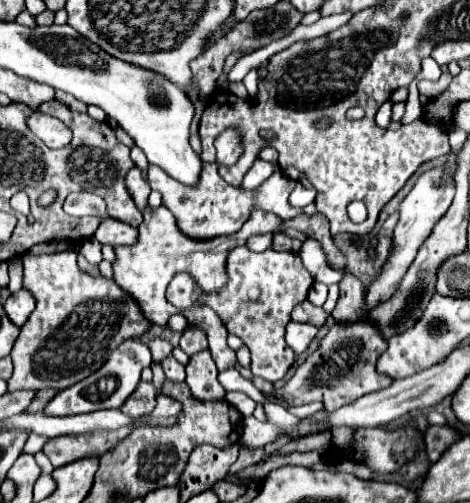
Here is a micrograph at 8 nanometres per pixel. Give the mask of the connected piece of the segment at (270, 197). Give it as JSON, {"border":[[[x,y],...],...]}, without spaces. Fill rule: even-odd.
{"border":[[[203,164],[203,172],[201,172],[201,180],[199,180],[197,188],[187,188],[187,186],[179,184],[177,180],[167,176],[157,166],[149,168],[147,180],[149,180],[153,190],[161,192],[163,204],[177,218],[177,226],[181,228],[181,232],[185,232],[187,236],[197,238],[197,240],[205,240],[205,238],[215,238],[219,234],[233,234],[233,232],[237,232],[247,222],[247,218],[251,216],[253,210],[273,212],[273,214],[277,214],[283,220],[291,220],[297,214],[301,214],[301,210],[291,208],[289,202],[287,202],[291,190],[293,190],[293,180],[287,180],[287,176],[283,176],[281,172],[275,172],[269,180],[265,180],[255,190],[243,190],[243,188],[235,188],[235,186],[223,184],[221,176],[217,174],[217,164]]]}

